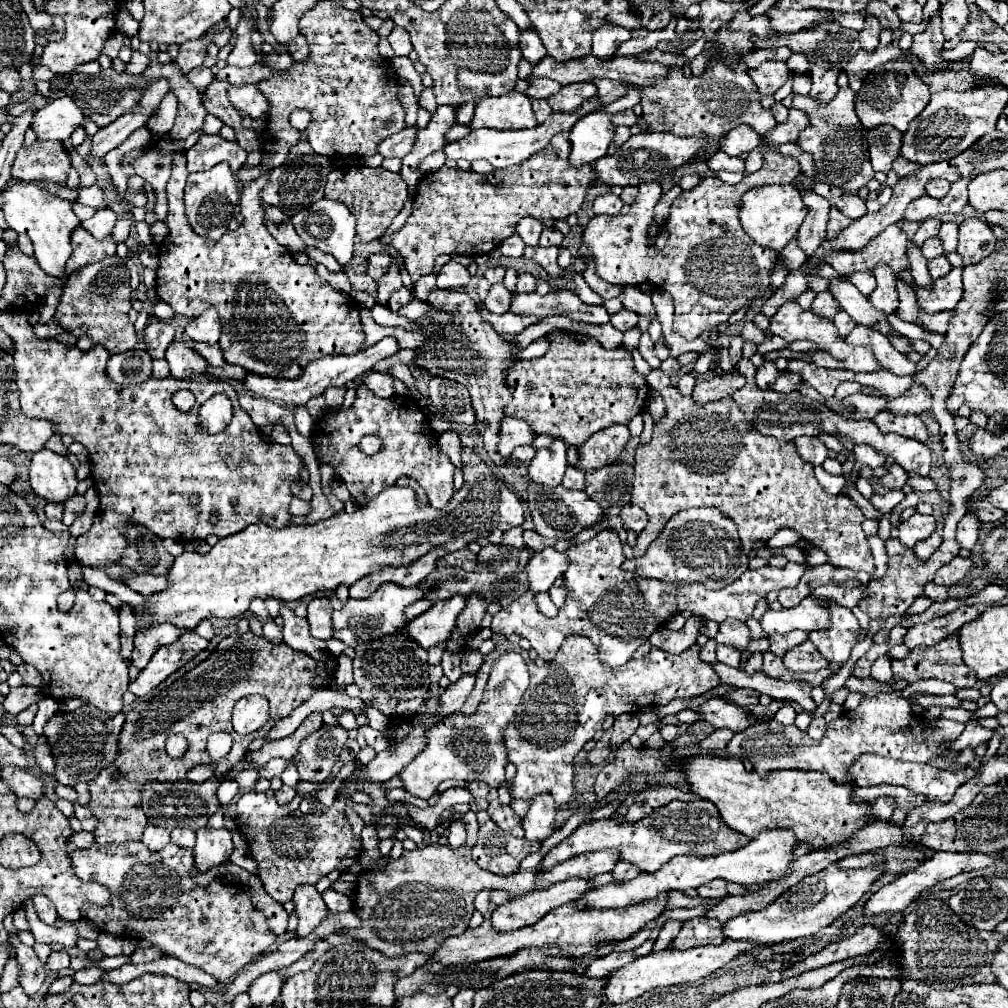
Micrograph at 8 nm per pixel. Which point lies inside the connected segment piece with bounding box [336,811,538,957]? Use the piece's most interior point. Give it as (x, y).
(426, 896)

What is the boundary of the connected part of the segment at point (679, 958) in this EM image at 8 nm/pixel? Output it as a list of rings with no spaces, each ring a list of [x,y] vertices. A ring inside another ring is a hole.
[[[724,939],[722,945],[700,945],[700,947],[692,947],[686,951],[658,951],[658,953],[648,953],[644,957],[638,957],[636,961],[616,969],[614,973],[610,973],[608,977],[604,977],[606,985],[604,985],[604,1005],[616,1005],[616,1003],[624,1003],[628,999],[640,997],[642,993],[656,989],[656,987],[668,987],[668,985],[680,985],[680,983],[694,983],[700,977],[710,975],[712,971],[724,967],[732,957],[750,951],[752,947],[756,947],[756,943],[748,943],[748,941],[734,941],[734,939]]]

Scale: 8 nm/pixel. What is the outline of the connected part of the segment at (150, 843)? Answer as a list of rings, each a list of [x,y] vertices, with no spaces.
[[[146,825],[144,835],[142,835],[142,843],[144,843],[148,849],[152,849],[152,851],[162,849],[164,845],[170,843],[170,833],[168,833],[166,829],[156,827],[156,825]]]

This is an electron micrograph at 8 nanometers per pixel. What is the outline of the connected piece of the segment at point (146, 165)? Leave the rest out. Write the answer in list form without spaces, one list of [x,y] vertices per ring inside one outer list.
[[[150,145],[142,155],[138,155],[130,167],[136,175],[140,175],[154,191],[156,195],[156,219],[166,219],[168,215],[168,199],[166,199],[166,183],[172,173],[172,155],[178,155],[184,151],[170,151],[162,153],[156,145]]]

